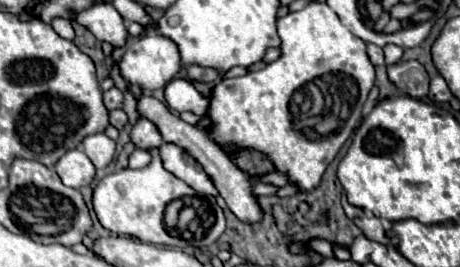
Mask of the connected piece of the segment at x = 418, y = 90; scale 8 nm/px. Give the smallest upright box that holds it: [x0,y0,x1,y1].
[386,60,430,98]

